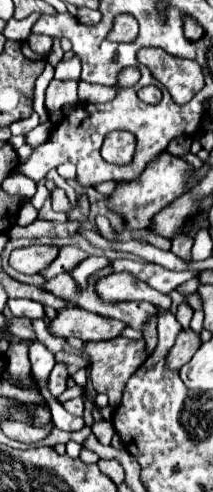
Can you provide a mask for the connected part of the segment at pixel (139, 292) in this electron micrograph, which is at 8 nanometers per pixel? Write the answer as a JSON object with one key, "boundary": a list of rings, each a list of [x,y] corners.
{"boundary":[[[109,273],[95,283],[97,295],[107,303],[149,301],[159,309],[171,307],[171,297],[133,277],[131,273]]]}

